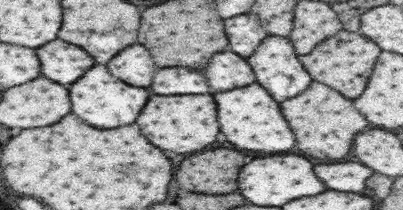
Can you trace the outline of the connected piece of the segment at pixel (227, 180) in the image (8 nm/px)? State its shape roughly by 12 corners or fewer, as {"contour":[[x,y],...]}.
{"contour":[[206,150],[180,162],[180,188],[236,192],[246,156]]}

